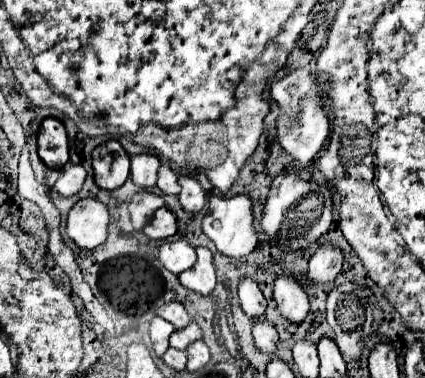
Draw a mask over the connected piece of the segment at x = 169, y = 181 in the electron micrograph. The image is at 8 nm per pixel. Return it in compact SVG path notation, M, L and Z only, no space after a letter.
M163 164L159 168L159 180L157 180L157 188L163 192L163 194L177 194L181 188L177 184L177 174L167 166Z

